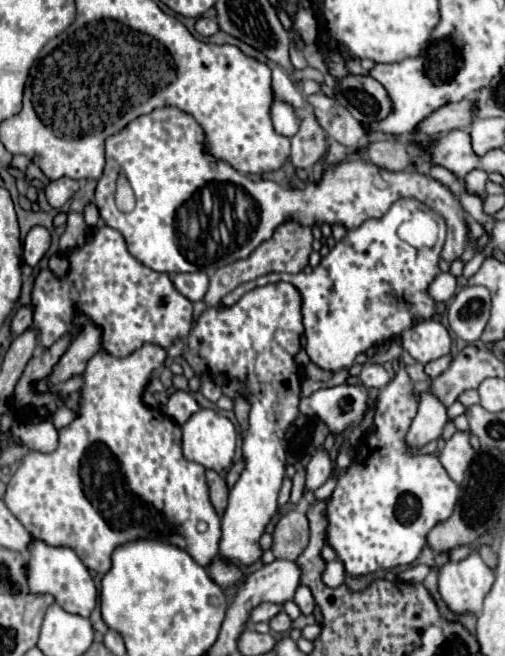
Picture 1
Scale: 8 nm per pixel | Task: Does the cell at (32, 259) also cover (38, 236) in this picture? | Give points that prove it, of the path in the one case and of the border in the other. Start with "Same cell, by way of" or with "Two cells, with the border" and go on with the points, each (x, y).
Same cell, by way of (38, 248)

